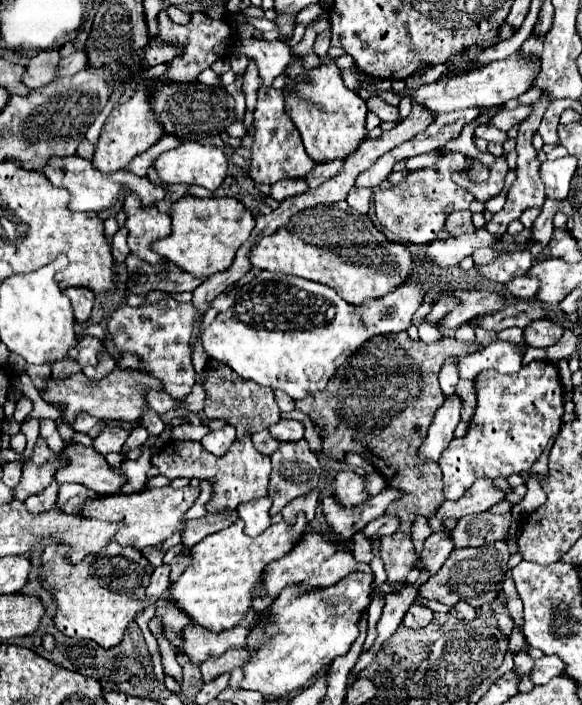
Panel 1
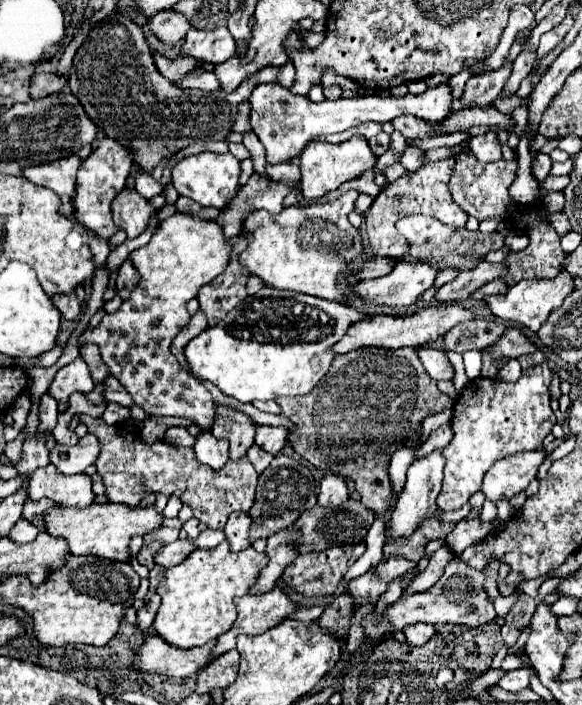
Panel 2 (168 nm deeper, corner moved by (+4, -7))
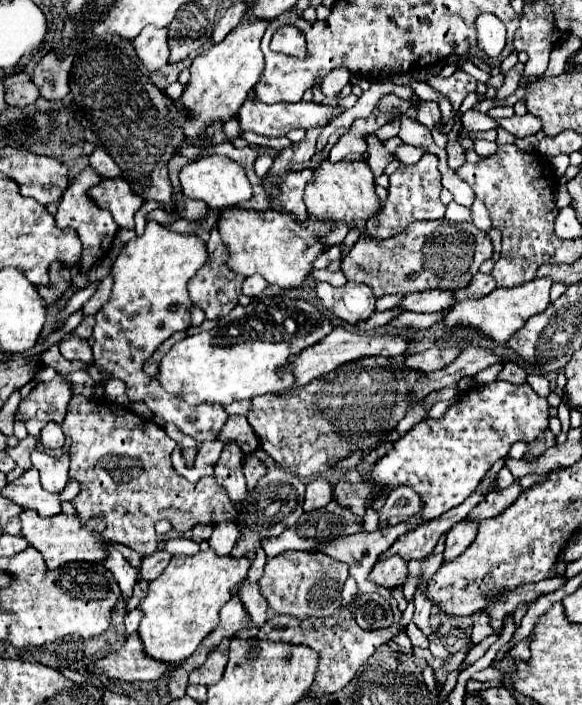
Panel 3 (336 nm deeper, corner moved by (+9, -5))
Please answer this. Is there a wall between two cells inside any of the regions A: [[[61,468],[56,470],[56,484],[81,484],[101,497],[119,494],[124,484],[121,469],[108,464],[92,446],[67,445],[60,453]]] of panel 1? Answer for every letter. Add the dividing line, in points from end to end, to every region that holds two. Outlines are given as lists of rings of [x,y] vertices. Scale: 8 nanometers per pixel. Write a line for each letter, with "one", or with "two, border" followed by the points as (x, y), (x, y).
A: one

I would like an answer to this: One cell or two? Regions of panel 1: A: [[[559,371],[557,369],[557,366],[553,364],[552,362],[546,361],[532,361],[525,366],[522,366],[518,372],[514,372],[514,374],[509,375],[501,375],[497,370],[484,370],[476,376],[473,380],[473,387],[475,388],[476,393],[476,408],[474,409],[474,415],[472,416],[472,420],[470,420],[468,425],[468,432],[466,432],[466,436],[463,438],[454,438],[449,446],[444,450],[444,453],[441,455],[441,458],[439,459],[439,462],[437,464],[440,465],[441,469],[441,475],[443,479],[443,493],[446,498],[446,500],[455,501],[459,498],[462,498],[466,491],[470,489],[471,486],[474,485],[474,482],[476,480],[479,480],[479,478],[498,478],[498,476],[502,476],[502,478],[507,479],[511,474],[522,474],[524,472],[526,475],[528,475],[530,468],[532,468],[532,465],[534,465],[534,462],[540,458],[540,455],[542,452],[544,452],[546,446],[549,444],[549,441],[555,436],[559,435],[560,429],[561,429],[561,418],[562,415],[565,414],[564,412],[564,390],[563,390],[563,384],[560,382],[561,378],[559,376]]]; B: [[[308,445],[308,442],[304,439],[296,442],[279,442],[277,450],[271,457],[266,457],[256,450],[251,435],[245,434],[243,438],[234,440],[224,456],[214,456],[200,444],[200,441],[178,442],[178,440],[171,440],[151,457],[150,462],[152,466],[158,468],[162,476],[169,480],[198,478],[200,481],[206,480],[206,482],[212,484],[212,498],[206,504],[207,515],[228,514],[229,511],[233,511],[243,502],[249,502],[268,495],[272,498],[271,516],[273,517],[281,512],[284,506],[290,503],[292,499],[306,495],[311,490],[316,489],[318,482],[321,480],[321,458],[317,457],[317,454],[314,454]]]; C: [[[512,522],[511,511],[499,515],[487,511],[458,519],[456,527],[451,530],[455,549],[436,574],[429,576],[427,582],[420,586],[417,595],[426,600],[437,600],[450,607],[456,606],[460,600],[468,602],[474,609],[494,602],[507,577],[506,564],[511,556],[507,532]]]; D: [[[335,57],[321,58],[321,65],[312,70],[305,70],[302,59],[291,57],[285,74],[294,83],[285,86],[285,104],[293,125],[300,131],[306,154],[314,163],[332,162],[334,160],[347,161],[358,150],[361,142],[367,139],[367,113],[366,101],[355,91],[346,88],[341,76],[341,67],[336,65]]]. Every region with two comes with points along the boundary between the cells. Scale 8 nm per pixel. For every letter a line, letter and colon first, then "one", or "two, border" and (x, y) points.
A: one
B: two, border (271, 457), (271, 469), (267, 485), (268, 494)
C: two, border (506, 541), (499, 540), (485, 543), (481, 546), (455, 548)
D: one

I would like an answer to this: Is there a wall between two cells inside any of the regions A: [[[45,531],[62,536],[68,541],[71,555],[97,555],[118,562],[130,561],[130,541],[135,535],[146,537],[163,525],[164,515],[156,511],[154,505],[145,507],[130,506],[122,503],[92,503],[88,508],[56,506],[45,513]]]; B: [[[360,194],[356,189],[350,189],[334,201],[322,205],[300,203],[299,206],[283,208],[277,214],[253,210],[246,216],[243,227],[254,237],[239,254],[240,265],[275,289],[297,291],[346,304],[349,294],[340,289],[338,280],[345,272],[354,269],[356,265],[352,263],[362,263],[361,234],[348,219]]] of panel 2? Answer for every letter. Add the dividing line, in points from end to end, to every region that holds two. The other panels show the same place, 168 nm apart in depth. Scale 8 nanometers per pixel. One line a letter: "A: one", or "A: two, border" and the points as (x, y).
A: one
B: one

